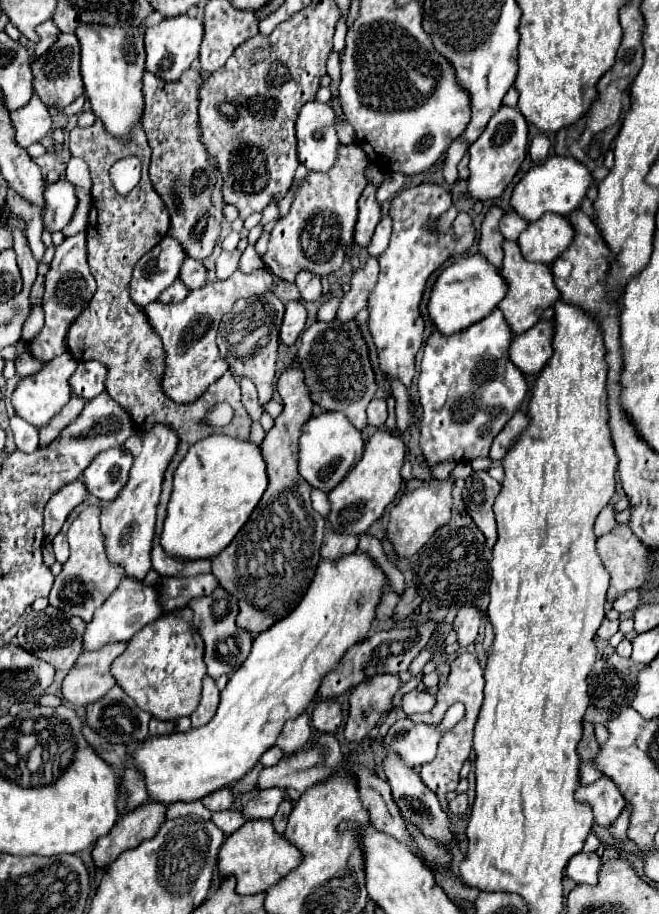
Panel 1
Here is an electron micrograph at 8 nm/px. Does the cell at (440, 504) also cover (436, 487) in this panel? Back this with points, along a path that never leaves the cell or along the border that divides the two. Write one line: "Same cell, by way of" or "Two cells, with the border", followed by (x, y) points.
Same cell, by way of (441, 499)

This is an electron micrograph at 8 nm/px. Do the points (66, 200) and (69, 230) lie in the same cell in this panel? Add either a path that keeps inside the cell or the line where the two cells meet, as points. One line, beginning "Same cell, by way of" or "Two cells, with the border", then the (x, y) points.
Two cells, with the border (62, 231), (71, 221), (73, 212), (75, 212), (77, 207), (76, 187)

